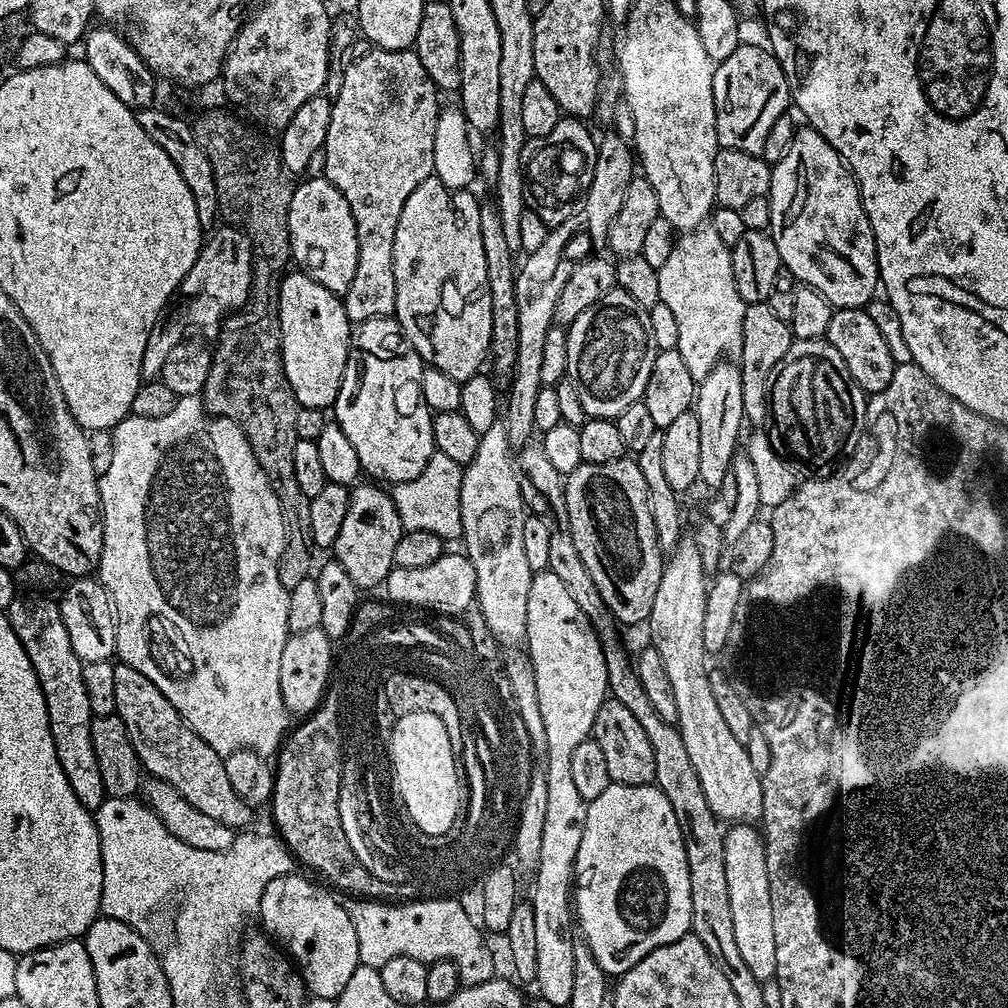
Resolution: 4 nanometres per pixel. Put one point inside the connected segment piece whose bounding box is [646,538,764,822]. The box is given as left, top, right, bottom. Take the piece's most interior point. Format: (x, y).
(734, 789)

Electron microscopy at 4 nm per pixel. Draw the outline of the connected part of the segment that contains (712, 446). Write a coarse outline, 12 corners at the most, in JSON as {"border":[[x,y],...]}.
{"border":[[742,374],[699,381],[699,483],[718,490],[746,423]]}

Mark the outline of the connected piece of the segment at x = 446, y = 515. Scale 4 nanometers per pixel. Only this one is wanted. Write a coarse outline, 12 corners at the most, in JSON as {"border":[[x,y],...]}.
{"border":[[435,451],[418,478],[391,485],[404,531],[464,535],[464,470]]}

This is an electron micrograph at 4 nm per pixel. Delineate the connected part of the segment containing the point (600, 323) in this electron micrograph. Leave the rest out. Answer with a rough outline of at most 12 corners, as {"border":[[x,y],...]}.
{"border":[[611,288],[567,325],[567,379],[588,418],[643,397],[657,349]]}

